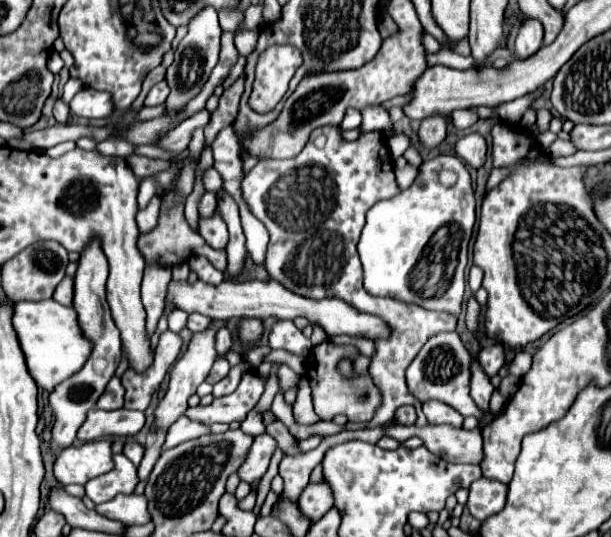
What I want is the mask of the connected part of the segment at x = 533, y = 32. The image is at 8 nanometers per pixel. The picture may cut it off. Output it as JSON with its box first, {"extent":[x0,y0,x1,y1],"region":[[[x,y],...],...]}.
{"extent":[514,19,542,59],"region":[[[526,19],[516,35],[514,57],[528,59],[542,47],[542,25],[536,19]]]}

